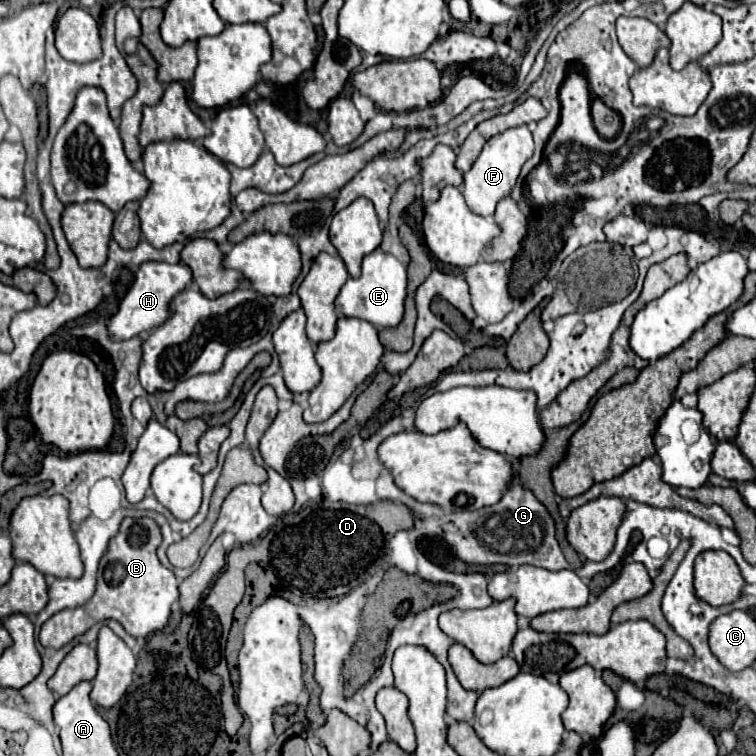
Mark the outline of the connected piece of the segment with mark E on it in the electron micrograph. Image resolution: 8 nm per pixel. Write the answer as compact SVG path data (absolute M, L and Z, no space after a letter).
M375 249L363 259L363 273L359 279L347 279L341 287L341 293L335 301L337 311L343 317L357 317L373 323L377 329L397 327L403 319L403 301L407 287L407 271L405 267L389 253Z

